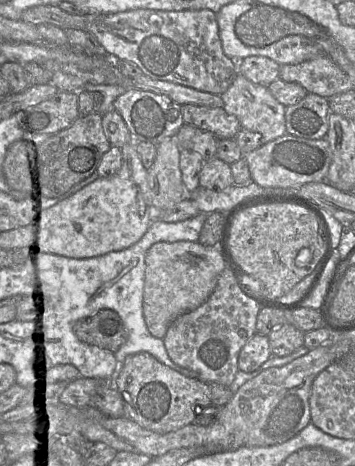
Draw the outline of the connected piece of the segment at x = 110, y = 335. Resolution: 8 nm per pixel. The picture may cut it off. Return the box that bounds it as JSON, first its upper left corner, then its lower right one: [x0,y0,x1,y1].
[73,309,127,353]

